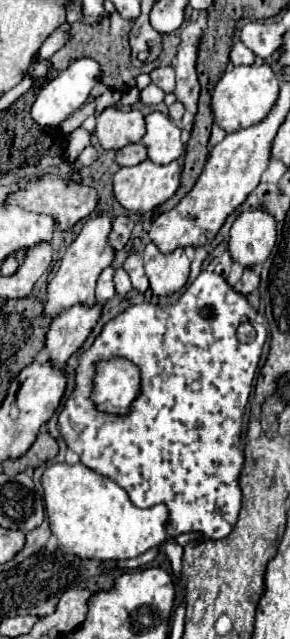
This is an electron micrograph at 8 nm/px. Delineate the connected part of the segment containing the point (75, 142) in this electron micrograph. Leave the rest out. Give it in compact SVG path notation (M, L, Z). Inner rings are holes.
M76 128L70 136L68 136L68 152L66 152L66 160L74 162L78 158L78 154L90 144L90 132L84 128Z

